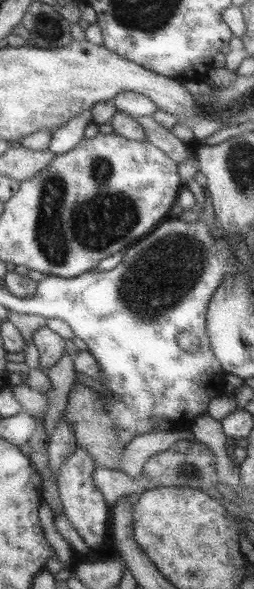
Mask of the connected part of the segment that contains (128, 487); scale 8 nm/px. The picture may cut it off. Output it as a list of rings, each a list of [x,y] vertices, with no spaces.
[[[98,466],[93,471],[93,482],[103,493],[109,506],[115,505],[115,501],[119,497],[141,494],[151,487],[151,480],[147,478],[147,474],[141,473],[139,480],[133,480],[121,470],[111,470]]]

